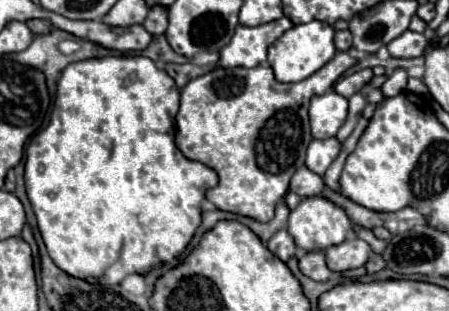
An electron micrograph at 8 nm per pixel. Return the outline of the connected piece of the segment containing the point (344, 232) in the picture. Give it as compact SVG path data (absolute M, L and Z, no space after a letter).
M324 196L304 198L298 204L298 208L290 212L290 218L288 218L288 232L294 238L296 246L302 250L326 250L330 246L336 246L346 240L350 230L352 230L352 220L348 218L346 210Z

